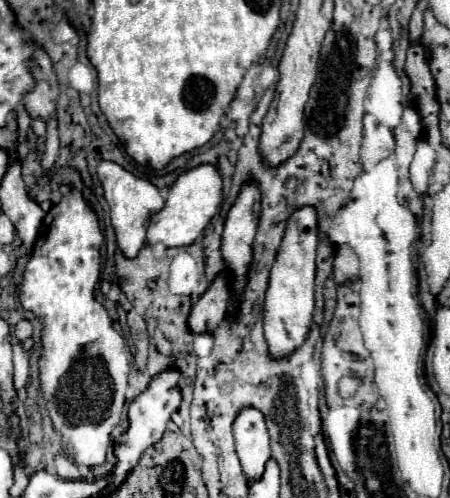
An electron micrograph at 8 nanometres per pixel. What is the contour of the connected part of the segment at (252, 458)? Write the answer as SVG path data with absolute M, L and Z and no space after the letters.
M246 406L238 412L234 424L236 454L242 462L242 470L250 482L260 478L264 464L270 458L270 438L264 422L264 414L254 406Z

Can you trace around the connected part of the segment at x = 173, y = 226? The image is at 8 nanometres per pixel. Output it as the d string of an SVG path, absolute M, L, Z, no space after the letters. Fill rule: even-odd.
M200 164L192 170L186 170L170 186L166 206L150 218L148 226L148 244L154 246L162 242L166 248L190 246L196 238L202 236L204 228L210 224L212 216L218 212L222 202L222 178L214 164Z

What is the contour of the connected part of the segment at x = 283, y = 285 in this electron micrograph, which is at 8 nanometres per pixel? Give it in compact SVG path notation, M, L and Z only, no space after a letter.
M314 206L298 208L290 218L278 250L276 262L270 270L270 284L264 302L264 336L274 358L282 358L296 350L312 324L314 314L314 274L316 274L316 246L318 246L318 214Z

